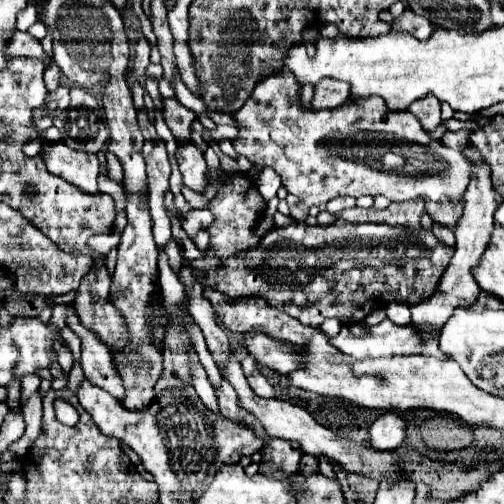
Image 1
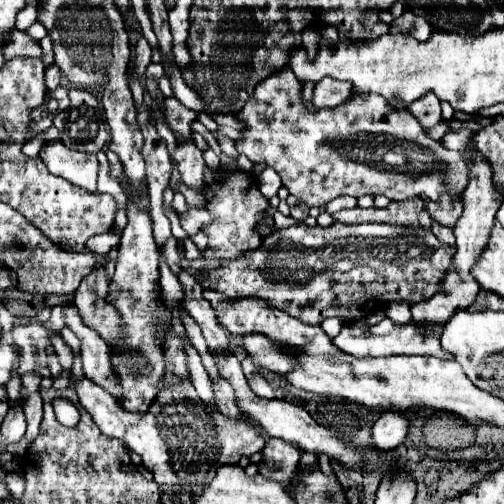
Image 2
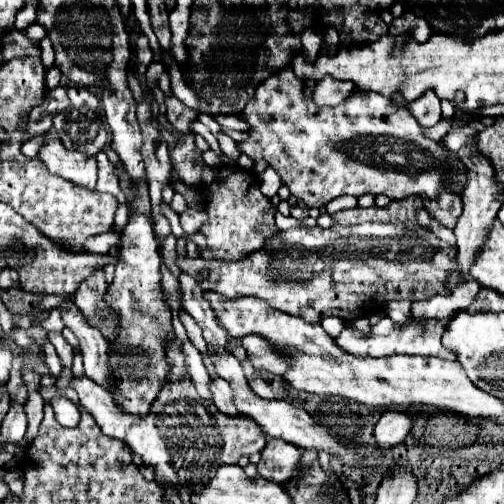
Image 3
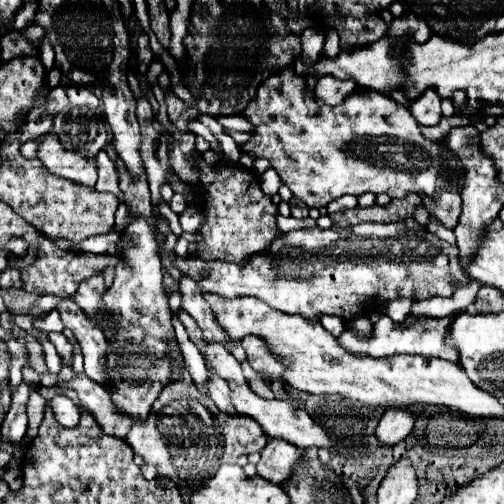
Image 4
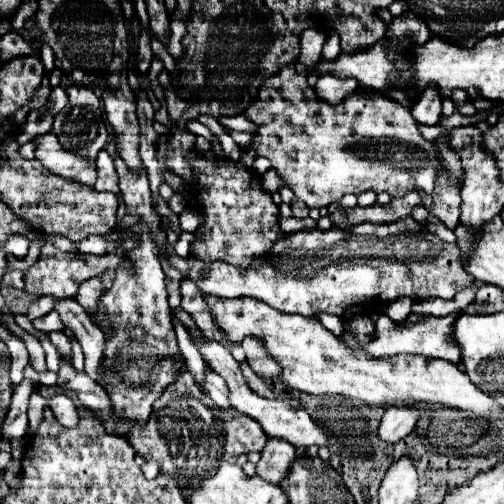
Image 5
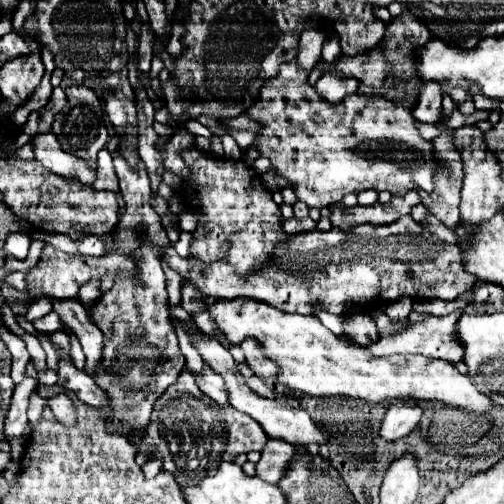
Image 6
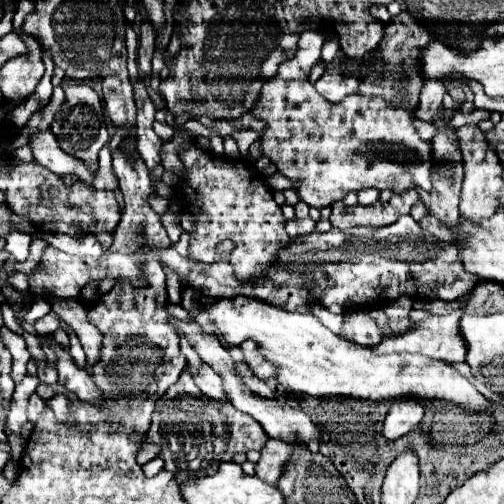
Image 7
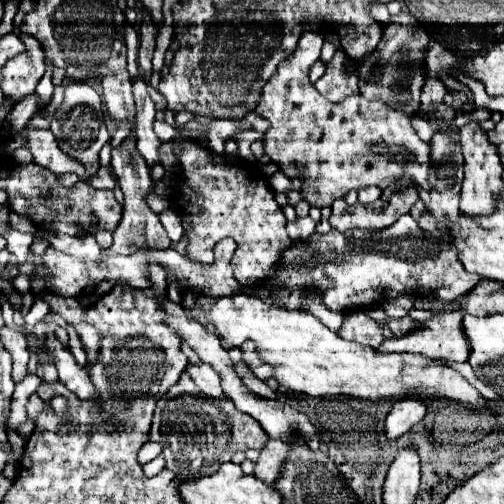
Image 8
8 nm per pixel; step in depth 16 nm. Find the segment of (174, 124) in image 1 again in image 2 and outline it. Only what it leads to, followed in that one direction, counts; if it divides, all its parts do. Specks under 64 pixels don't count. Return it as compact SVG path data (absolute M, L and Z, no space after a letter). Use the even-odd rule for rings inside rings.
M166 98L164 104L166 104L166 120L174 130L174 134L188 136L188 128L190 128L190 122L196 120L196 112L182 106L182 102L178 102L176 98Z

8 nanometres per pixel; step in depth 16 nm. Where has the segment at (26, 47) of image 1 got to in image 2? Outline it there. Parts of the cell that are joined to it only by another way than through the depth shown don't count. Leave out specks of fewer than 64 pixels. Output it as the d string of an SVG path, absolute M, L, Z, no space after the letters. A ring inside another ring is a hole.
M12 32L12 36L8 36L8 48L4 48L4 56L8 56L8 60L16 58L16 56L42 56L42 48L38 42L34 42L26 32Z

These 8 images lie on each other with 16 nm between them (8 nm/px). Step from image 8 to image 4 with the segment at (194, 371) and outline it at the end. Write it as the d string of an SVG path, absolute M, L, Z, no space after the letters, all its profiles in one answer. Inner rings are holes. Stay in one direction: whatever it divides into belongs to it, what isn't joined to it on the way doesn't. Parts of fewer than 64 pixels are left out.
M208 374L206 388L210 392L210 398L218 406L218 410L222 410L222 412L234 412L234 406L230 402L230 388L228 388L226 380L222 380L216 374Z

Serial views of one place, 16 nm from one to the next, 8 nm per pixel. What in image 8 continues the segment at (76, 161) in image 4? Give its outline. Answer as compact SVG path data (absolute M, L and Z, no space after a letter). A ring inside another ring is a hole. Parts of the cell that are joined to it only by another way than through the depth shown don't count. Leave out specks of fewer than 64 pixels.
M26 128L22 132L22 136L26 138L26 148L32 152L32 158L36 164L40 164L42 168L48 168L54 174L66 174L66 172L76 172L78 176L82 176L84 180L90 180L90 176L86 174L84 166L76 160L72 160L70 156L66 156L50 130L38 130L38 128Z

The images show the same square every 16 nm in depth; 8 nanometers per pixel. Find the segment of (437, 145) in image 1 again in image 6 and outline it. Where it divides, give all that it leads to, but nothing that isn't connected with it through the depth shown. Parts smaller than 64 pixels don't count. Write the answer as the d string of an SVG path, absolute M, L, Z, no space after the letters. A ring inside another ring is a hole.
M304 30L298 42L296 58L280 64L278 74L262 86L258 102L248 110L254 120L264 122L260 136L256 138L260 154L270 158L276 172L292 182L298 198L310 208L326 208L342 200L348 192L360 192L368 188L374 188L378 192L390 190L398 196L412 188L432 192L434 154L430 142L420 138L414 126L414 116L406 108L394 106L384 98L366 98L362 94L352 94L340 104L328 104L324 98L320 98L314 86L308 84L310 70L314 68L314 64L320 62L320 50L324 40L324 32Z

